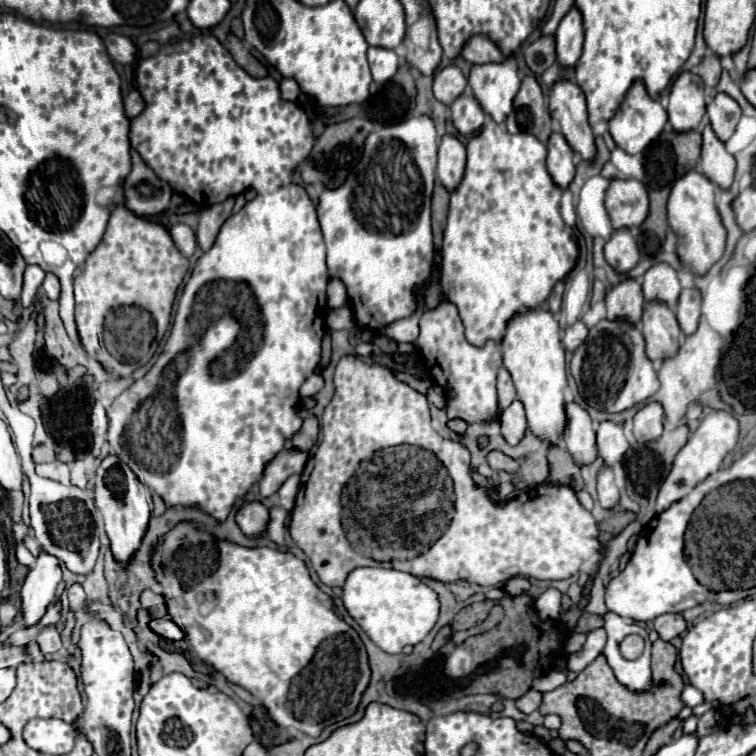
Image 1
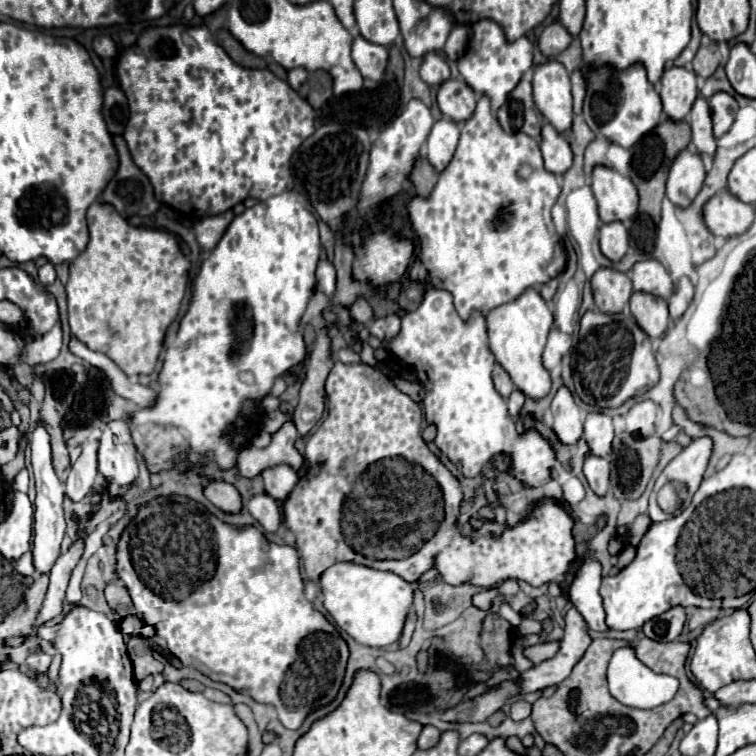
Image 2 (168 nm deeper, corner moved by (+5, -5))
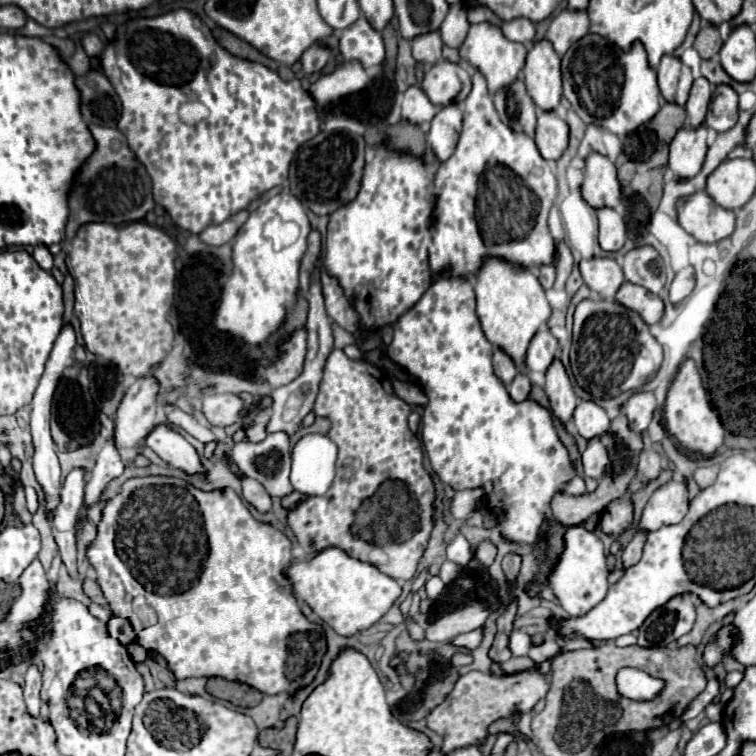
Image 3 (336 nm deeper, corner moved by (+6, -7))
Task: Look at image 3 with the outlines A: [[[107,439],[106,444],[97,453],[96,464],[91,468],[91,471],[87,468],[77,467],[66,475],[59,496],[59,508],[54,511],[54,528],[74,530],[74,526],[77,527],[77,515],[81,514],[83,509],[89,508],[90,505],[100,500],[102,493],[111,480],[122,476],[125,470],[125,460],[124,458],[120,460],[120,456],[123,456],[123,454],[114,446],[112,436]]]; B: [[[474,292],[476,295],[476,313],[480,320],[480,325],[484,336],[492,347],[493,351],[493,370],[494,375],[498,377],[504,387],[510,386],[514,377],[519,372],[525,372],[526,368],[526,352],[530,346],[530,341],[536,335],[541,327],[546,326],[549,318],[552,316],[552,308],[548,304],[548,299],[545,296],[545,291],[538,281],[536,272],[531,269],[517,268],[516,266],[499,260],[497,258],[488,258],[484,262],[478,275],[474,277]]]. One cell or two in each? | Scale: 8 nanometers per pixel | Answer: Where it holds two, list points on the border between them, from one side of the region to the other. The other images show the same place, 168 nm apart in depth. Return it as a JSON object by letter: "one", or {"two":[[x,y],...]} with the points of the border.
{"A":{"two":[[89,471],[84,487],[83,508]]},"B":{"two":[[495,348],[500,348],[520,371]]}}

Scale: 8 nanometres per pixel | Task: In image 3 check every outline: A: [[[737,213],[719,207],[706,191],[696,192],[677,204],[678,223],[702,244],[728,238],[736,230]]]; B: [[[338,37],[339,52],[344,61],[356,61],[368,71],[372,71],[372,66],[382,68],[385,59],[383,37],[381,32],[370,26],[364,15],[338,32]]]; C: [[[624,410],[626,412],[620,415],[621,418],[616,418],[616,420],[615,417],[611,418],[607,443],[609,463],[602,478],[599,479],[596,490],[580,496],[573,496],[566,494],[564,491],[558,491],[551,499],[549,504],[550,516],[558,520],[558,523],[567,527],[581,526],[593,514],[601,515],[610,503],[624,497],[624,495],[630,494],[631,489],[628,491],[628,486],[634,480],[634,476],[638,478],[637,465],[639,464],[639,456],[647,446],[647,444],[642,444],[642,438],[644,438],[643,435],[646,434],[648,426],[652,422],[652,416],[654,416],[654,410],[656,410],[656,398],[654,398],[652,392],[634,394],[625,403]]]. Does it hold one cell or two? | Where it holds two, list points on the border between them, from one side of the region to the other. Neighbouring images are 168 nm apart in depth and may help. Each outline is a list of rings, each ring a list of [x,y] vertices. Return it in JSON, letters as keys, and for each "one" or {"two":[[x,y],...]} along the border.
{"A":"one","B":"one","C":{"two":[[622,415],[626,418],[628,426],[633,431],[643,434]]}}

